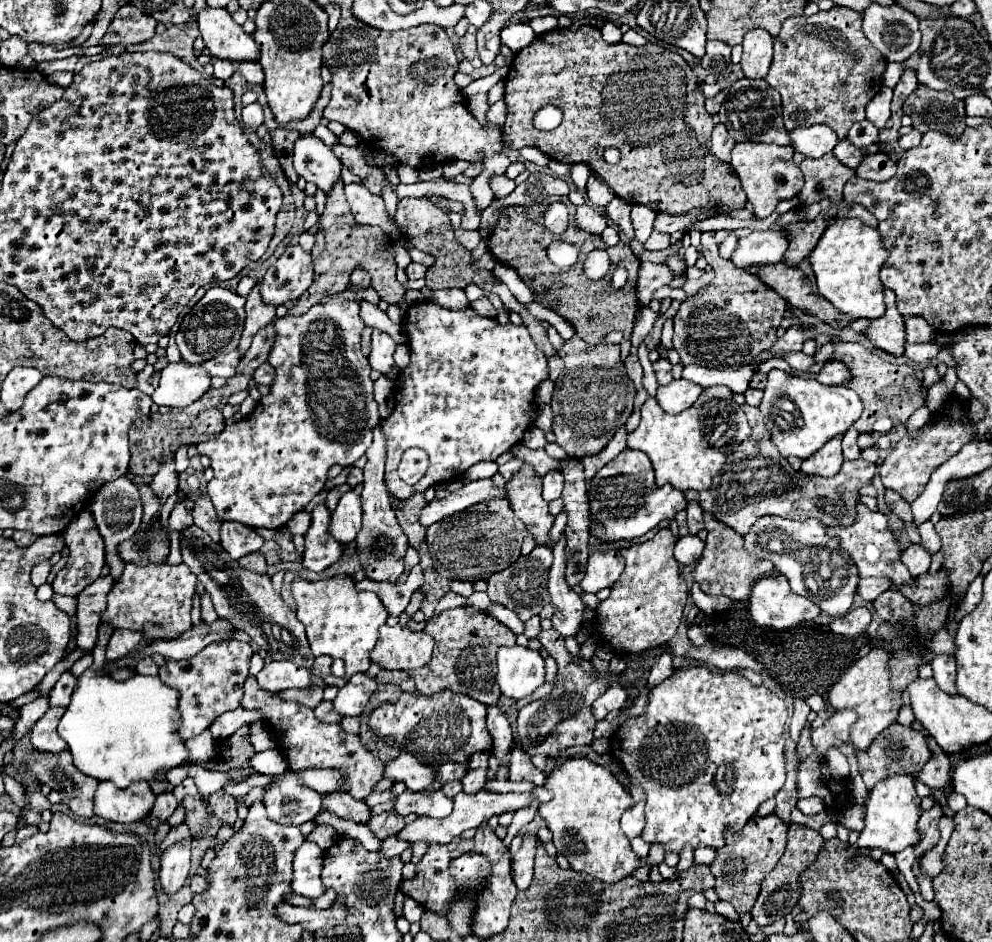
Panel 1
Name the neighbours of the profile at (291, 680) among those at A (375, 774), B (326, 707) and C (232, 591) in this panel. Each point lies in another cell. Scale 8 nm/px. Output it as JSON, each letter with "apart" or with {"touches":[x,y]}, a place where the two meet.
{"A":{"touches":[263,688]},"B":"apart","C":{"touches":[297,665]}}

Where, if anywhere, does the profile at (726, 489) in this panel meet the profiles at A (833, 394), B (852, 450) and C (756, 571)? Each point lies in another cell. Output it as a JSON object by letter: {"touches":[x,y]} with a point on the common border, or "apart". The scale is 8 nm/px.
{"A":{"touches":[776,446]},"B":{"touches":[852,460]},"C":{"touches":[724,523]}}

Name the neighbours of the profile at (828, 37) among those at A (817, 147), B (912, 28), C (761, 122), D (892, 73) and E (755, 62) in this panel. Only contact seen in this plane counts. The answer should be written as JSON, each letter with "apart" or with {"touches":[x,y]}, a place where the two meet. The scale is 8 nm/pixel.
{"A":{"touches":[819,123]},"B":{"touches":[870,41]},"C":{"touches":[781,103]},"D":{"touches":[882,74]},"E":{"touches":[771,58]}}

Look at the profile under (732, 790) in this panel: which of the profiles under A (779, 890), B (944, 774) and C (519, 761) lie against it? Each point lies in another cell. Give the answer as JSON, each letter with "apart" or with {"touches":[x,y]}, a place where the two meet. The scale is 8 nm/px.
{"A":"apart","B":"apart","C":"apart"}

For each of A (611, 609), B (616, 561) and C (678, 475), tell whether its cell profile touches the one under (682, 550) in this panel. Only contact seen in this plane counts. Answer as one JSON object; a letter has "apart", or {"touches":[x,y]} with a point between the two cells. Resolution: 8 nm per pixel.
{"A":{"touches":[674,555]},"B":"apart","C":"apart"}

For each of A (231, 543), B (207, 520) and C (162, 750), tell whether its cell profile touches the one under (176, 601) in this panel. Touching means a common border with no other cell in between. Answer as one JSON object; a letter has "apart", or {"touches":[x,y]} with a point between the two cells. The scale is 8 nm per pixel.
{"A":"apart","B":"apart","C":{"touches":[109,622]}}

